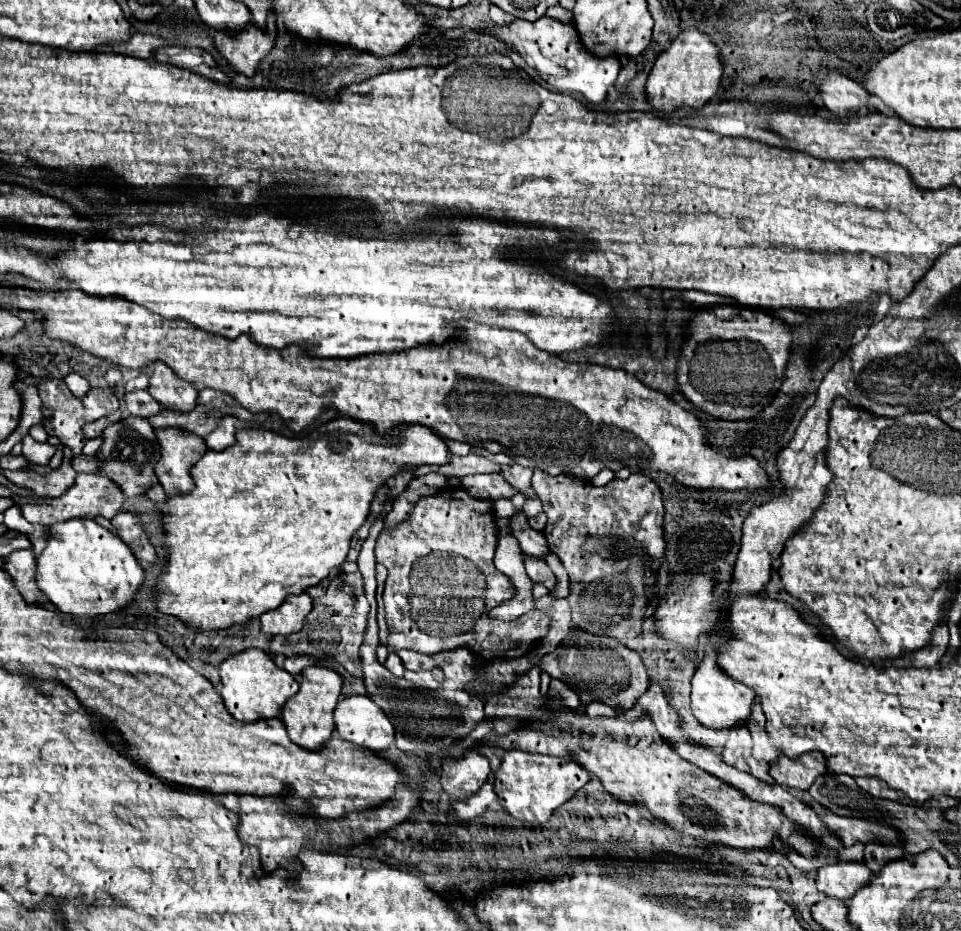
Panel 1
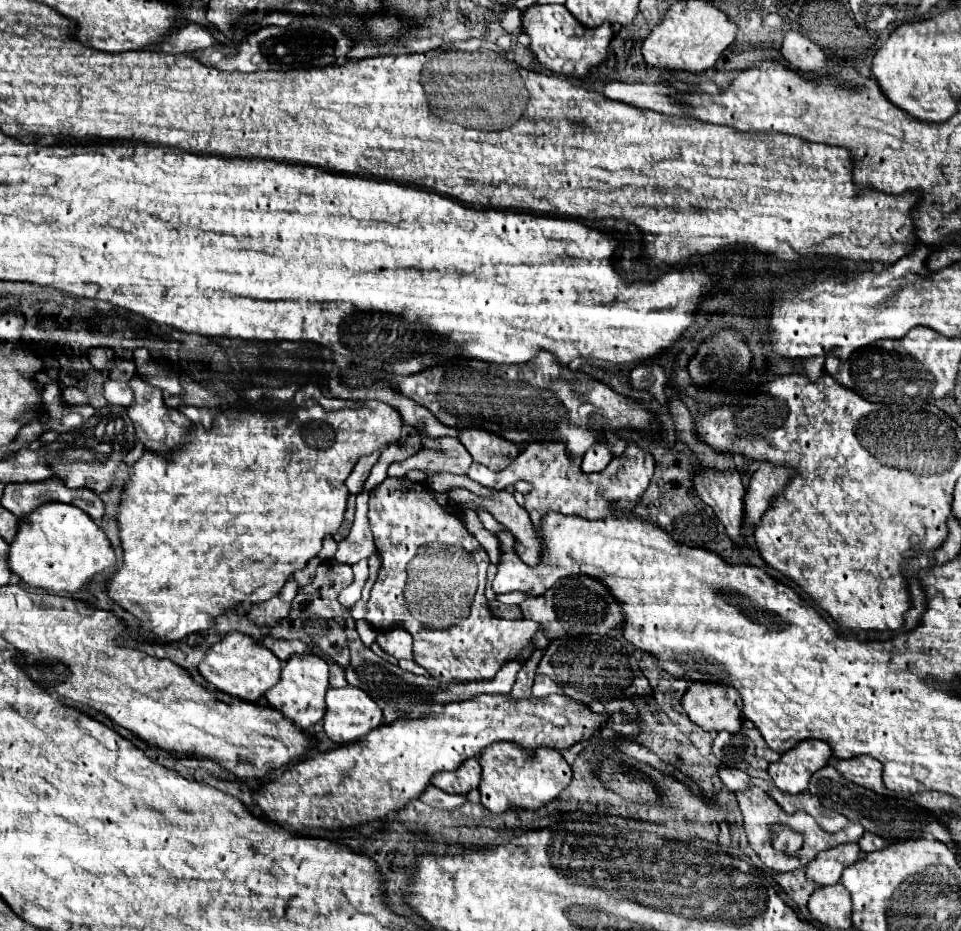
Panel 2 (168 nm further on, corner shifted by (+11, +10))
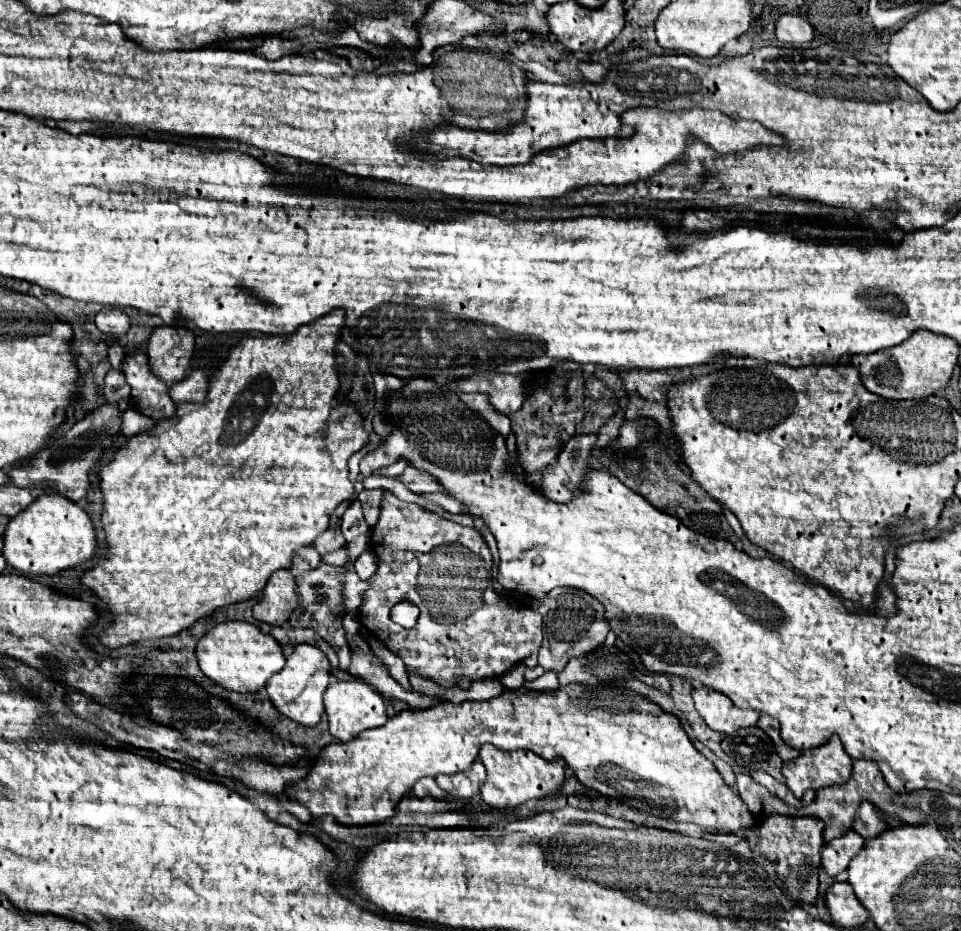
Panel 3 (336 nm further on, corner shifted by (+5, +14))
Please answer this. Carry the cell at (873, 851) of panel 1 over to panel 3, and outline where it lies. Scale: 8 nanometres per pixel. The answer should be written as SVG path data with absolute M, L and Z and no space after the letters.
M861 802L855 818L853 818L853 830L859 832L863 838L873 838L887 830L887 820L877 814L875 806L871 802Z

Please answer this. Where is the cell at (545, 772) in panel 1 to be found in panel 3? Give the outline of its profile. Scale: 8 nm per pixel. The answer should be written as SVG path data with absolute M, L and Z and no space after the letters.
M491 744L481 746L479 760L487 770L487 778L481 786L481 798L491 808L513 808L527 800L539 800L545 796L553 796L559 792L565 780L565 762L545 762L541 756L529 750L513 750L505 752L493 748Z

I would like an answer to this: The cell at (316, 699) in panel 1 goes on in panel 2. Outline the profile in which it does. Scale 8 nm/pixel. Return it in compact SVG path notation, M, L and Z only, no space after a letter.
M297 654L285 662L279 684L267 690L265 698L271 708L281 710L287 718L295 722L295 726L309 730L325 716L325 692L329 690L327 678L329 678L329 668L323 658L315 654Z

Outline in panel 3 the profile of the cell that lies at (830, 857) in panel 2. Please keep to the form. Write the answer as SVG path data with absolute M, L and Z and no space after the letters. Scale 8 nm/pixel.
M849 830L841 838L827 842L821 850L823 868L827 870L827 874L837 876L839 872L843 872L853 860L853 856L857 856L857 852L863 848L863 844L865 840L855 830Z

